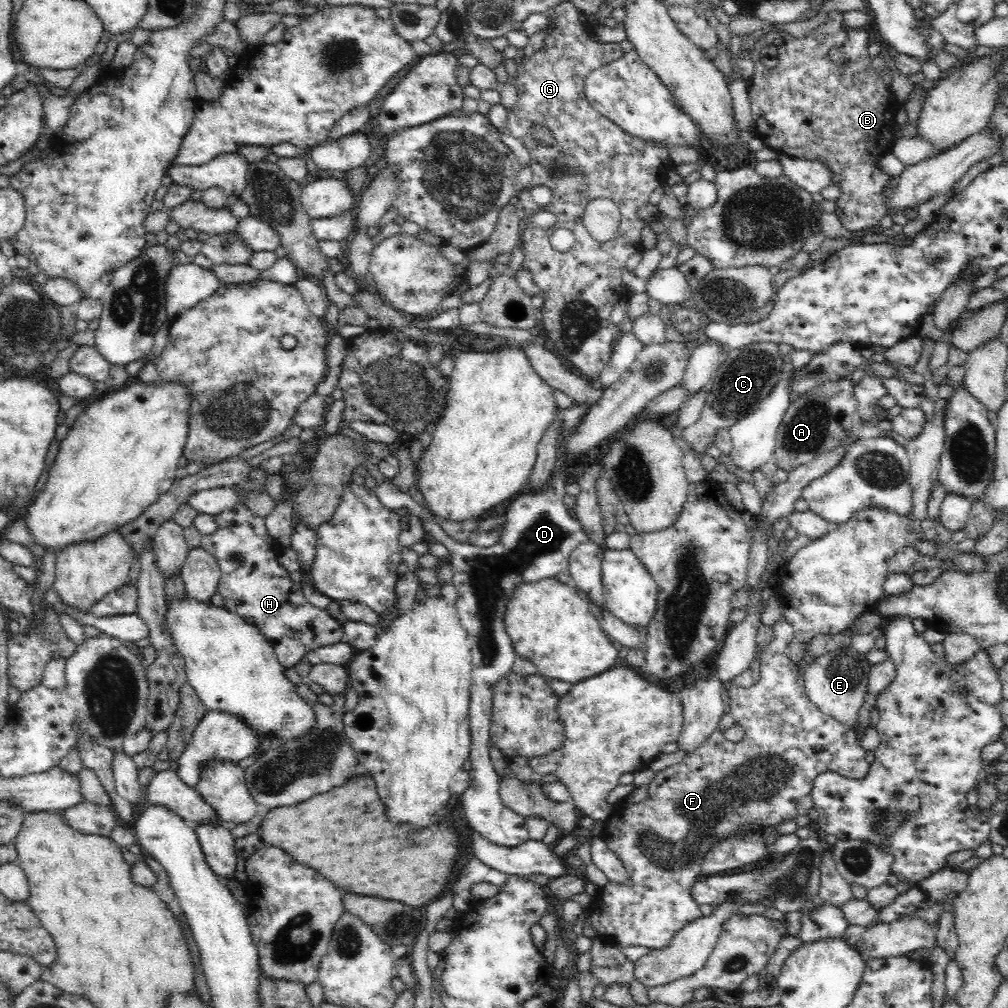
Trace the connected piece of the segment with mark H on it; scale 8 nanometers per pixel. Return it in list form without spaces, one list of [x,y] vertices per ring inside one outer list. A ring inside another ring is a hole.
[[[240,505],[234,511],[224,511],[220,514],[214,515],[214,520],[216,520],[216,524],[218,524],[218,529],[214,534],[210,534],[210,536],[203,536],[202,544],[200,547],[204,549],[206,552],[209,552],[216,560],[217,564],[220,567],[220,578],[219,578],[219,593],[224,597],[224,606],[232,612],[235,612],[238,616],[241,616],[249,625],[254,625],[258,627],[258,630],[266,640],[271,644],[272,649],[274,649],[276,658],[279,660],[279,663],[284,666],[284,668],[292,668],[296,666],[296,664],[300,664],[300,662],[304,661],[305,656],[316,650],[320,647],[327,647],[328,645],[336,644],[343,641],[343,623],[338,621],[336,617],[331,616],[324,609],[320,609],[314,605],[311,605],[306,601],[304,595],[302,595],[302,591],[297,587],[296,576],[288,572],[277,560],[278,560],[278,548],[277,542],[270,536],[268,533],[268,529],[266,529],[266,525],[264,524],[264,519],[262,517],[256,516],[246,505]],[[234,556],[242,556],[241,561],[234,561]]]

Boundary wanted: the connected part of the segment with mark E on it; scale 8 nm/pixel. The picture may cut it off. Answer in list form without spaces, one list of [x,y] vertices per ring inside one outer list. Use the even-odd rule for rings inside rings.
[[[853,647],[838,649],[816,657],[803,673],[805,691],[809,699],[824,715],[833,717],[842,725],[855,728],[858,724],[858,712],[863,705],[867,693],[870,666],[865,655],[858,653]]]

